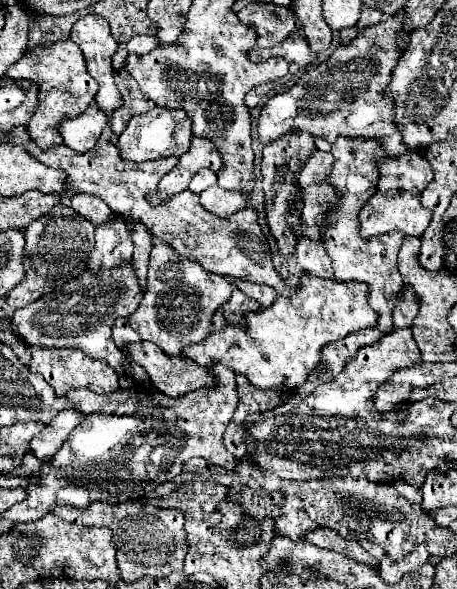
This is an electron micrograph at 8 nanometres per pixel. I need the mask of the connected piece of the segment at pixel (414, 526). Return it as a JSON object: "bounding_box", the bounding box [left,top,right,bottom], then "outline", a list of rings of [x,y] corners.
{"bounding_box":[237,463,437,563],"outline":[[[253,463],[243,469],[243,483],[249,487],[249,499],[239,503],[249,517],[249,521],[237,531],[239,543],[251,543],[257,537],[255,519],[273,517],[275,529],[279,535],[287,535],[297,541],[305,535],[305,529],[313,527],[331,527],[347,539],[367,539],[385,549],[385,557],[393,563],[401,561],[413,547],[427,543],[437,531],[437,525],[431,515],[425,515],[419,505],[407,503],[391,487],[365,483],[365,479],[351,477],[325,477],[311,481],[289,481],[289,479],[271,479],[269,471],[257,471]]]}

